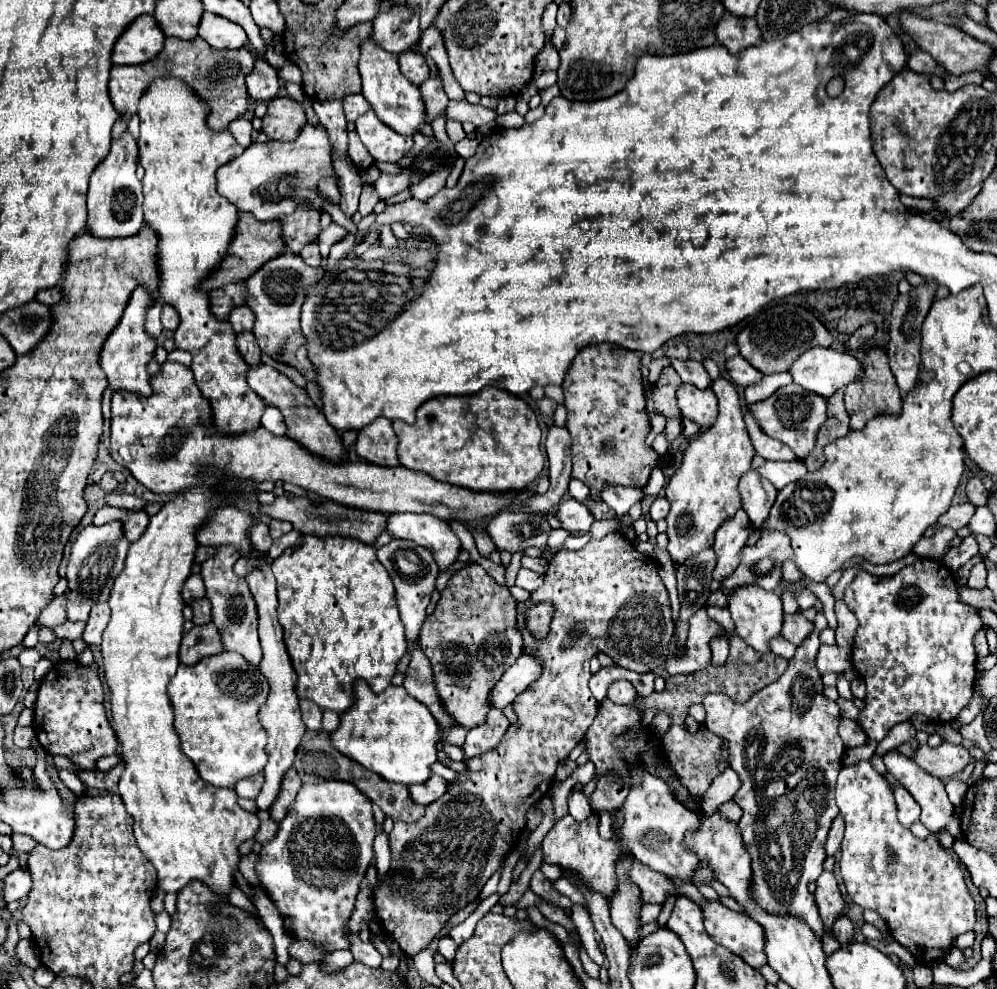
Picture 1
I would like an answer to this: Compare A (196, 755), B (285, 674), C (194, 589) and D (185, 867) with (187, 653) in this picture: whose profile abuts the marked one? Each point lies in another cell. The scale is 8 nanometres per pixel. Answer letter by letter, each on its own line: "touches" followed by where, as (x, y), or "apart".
A: touches (200, 659)
B: apart
C: apart
D: touches (179, 648)

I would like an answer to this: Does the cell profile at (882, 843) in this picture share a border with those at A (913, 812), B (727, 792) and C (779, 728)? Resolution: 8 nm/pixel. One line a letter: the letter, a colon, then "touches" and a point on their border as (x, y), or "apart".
A: touches (896, 811)
B: apart
C: touches (834, 792)

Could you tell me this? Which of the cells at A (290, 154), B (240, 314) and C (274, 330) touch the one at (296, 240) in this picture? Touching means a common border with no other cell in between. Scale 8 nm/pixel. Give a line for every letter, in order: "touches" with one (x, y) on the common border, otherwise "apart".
A: touches (296, 207)
B: apart
C: touches (292, 253)

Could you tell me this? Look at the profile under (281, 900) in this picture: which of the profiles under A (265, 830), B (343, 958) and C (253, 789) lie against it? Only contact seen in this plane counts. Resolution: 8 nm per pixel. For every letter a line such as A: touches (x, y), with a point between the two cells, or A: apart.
A: touches (273, 836)
B: touches (339, 950)
C: apart

